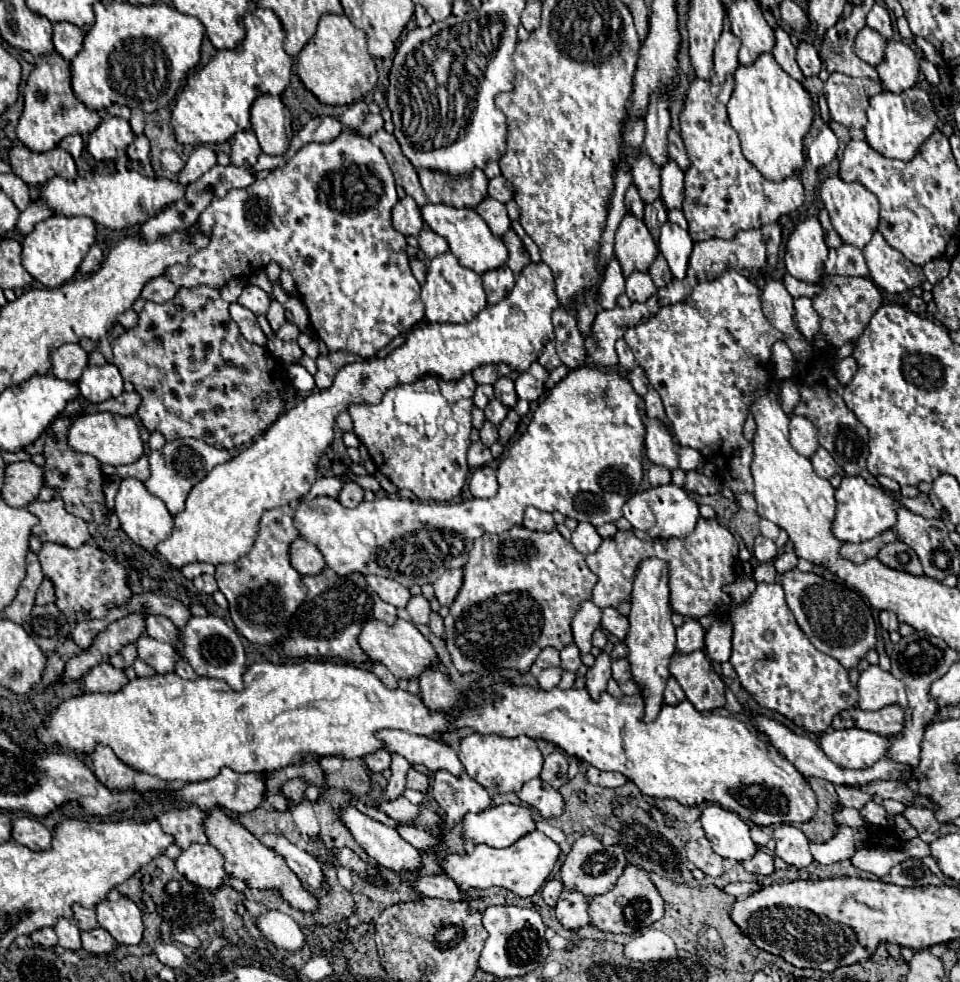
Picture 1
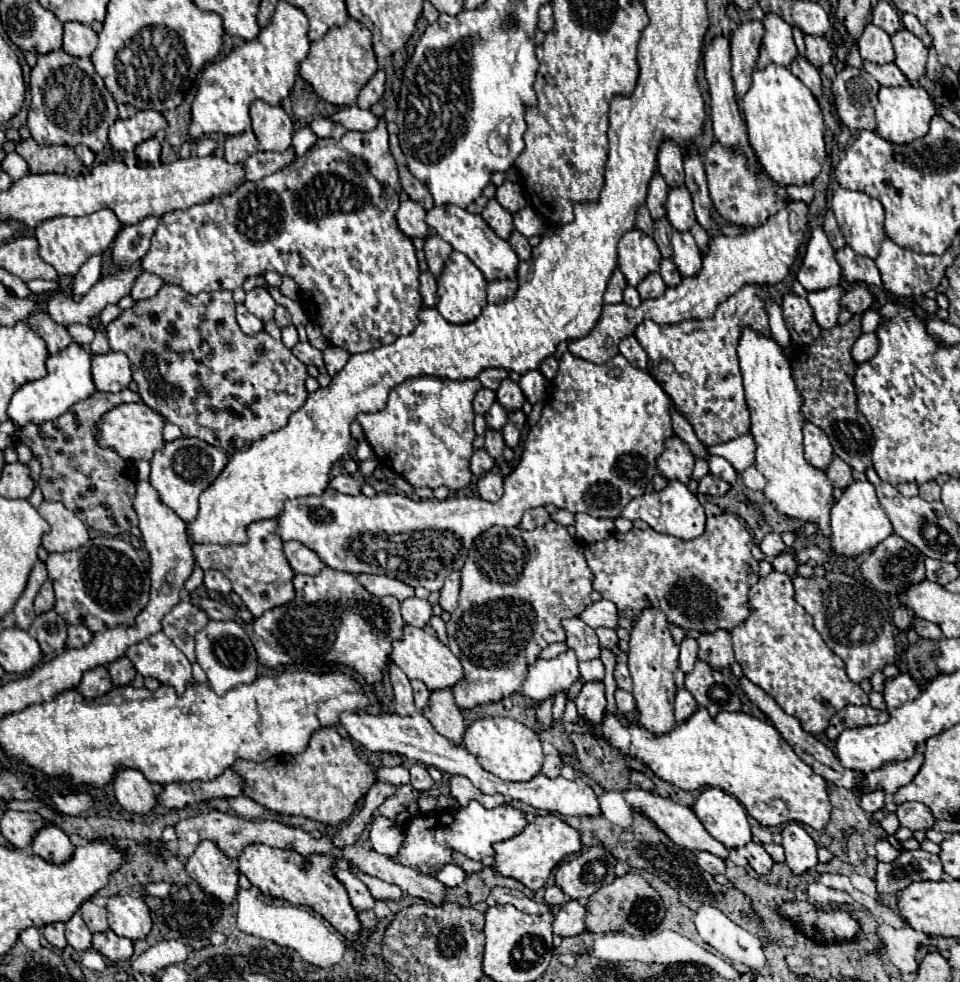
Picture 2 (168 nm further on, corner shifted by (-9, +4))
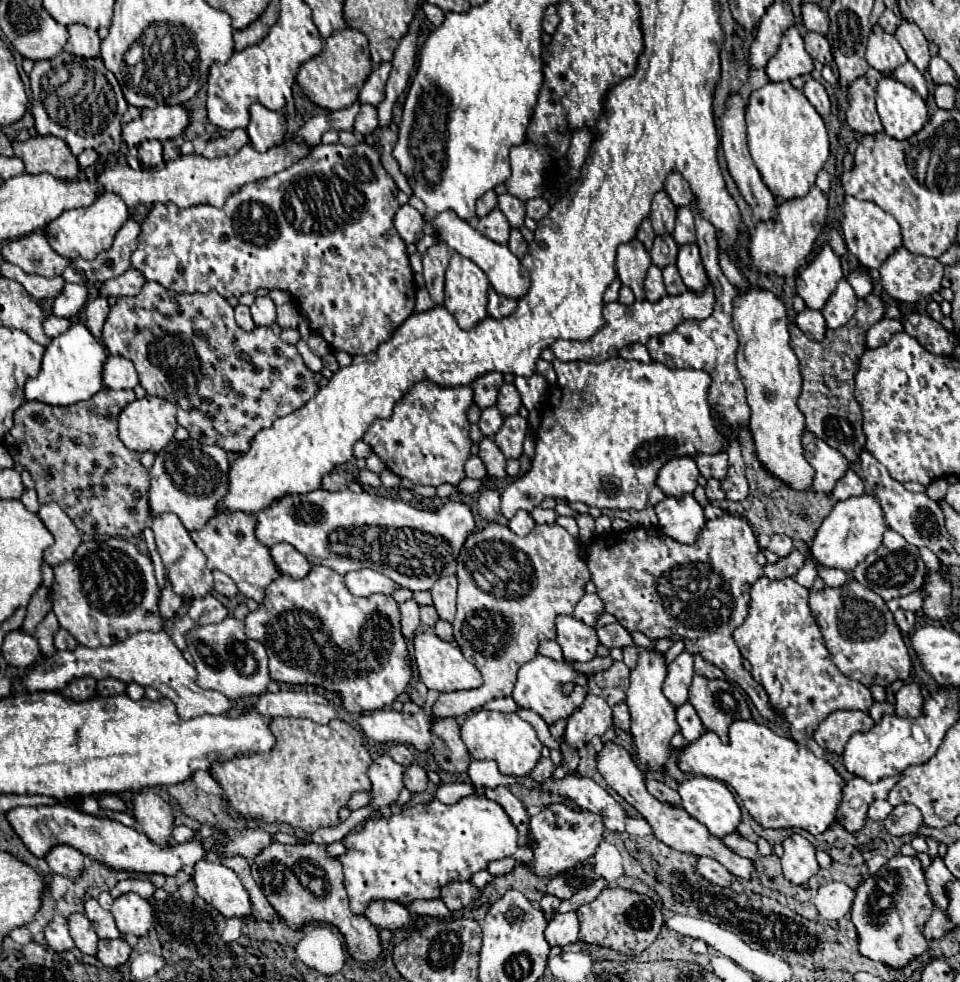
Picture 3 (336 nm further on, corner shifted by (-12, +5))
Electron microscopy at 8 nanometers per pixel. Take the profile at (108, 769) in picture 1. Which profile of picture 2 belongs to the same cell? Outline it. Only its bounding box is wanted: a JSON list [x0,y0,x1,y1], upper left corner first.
[113,770,157,816]

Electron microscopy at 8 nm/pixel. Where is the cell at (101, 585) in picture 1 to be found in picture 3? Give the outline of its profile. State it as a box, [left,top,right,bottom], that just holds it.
[52,537,164,647]

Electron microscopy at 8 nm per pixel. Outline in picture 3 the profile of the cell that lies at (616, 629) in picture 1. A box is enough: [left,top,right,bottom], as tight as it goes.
[574,595,604,625]

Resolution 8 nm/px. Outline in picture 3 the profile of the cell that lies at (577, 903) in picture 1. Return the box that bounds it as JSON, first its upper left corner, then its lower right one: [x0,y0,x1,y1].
[546,913,578,947]

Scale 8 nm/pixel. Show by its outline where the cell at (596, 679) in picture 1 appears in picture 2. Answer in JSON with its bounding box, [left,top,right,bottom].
[577,682,605,722]

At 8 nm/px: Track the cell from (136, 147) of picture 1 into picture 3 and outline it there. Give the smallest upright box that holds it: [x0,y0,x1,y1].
[138,141,164,168]

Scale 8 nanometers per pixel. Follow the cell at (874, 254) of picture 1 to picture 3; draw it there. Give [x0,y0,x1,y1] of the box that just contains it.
[878,247,944,303]

